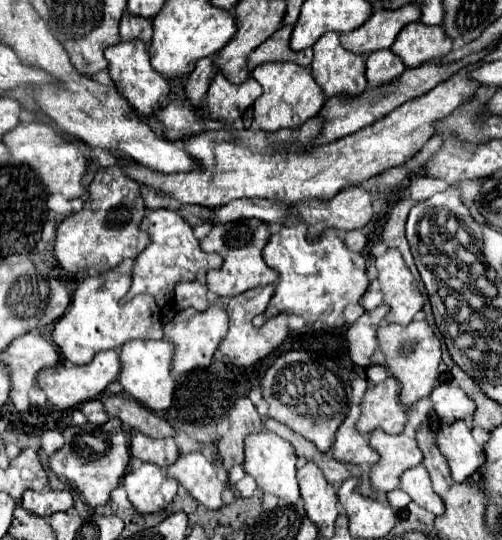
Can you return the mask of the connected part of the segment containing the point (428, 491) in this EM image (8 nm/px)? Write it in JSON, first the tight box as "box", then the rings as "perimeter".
{"box":[399,464,445,516],"perimeter":[[[419,464],[415,468],[409,468],[401,474],[401,484],[399,488],[403,492],[409,494],[409,498],[419,504],[421,508],[433,512],[435,516],[443,514],[445,512],[445,506],[443,506],[443,500],[435,494],[433,486],[431,486],[431,480],[429,480],[429,474],[425,472],[425,466]]]}

